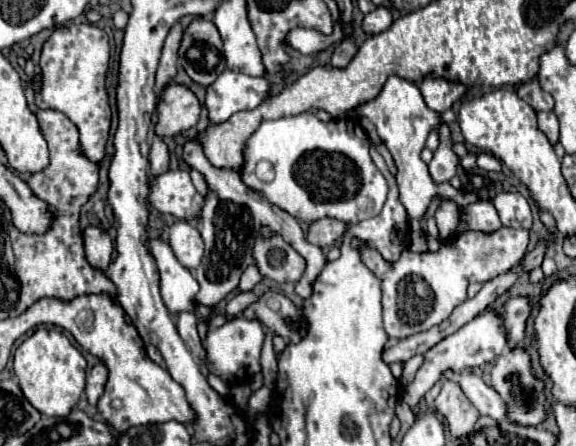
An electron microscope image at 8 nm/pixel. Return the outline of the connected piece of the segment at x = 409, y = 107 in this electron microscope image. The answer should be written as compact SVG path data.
M391 75L387 79L387 83L383 85L381 93L359 105L357 109L351 109L347 111L347 117L367 117L373 125L375 125L375 131L377 135L381 137L381 141L385 143L385 147L389 149L391 157L393 157L393 163L397 167L397 187L399 187L399 201L403 203L403 207L407 209L407 221L409 221L409 233L407 233L407 247L415 253L425 253L427 251L427 233L423 231L421 227L421 219L425 215L425 211L429 209L433 197L442 197L445 200L451 200L457 203L460 207L465 207L467 203L475 203L479 197L475 193L469 193L469 195L463 195L459 189L455 189L451 183L435 183L427 171L427 163L421 161L421 149L425 147L425 141L427 141L427 135L429 131L443 119L443 121L455 121L455 115L453 111L445 111L443 115L431 111L423 97L421 97L421 91L417 89L415 83L411 81L403 81L395 75Z

